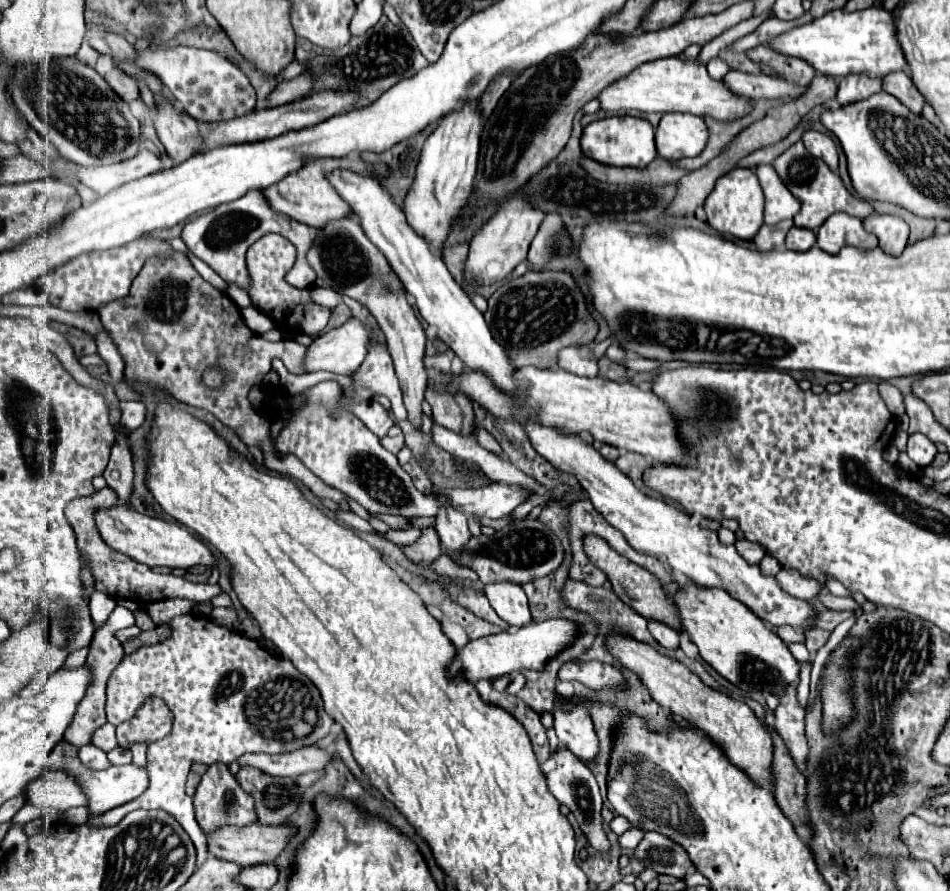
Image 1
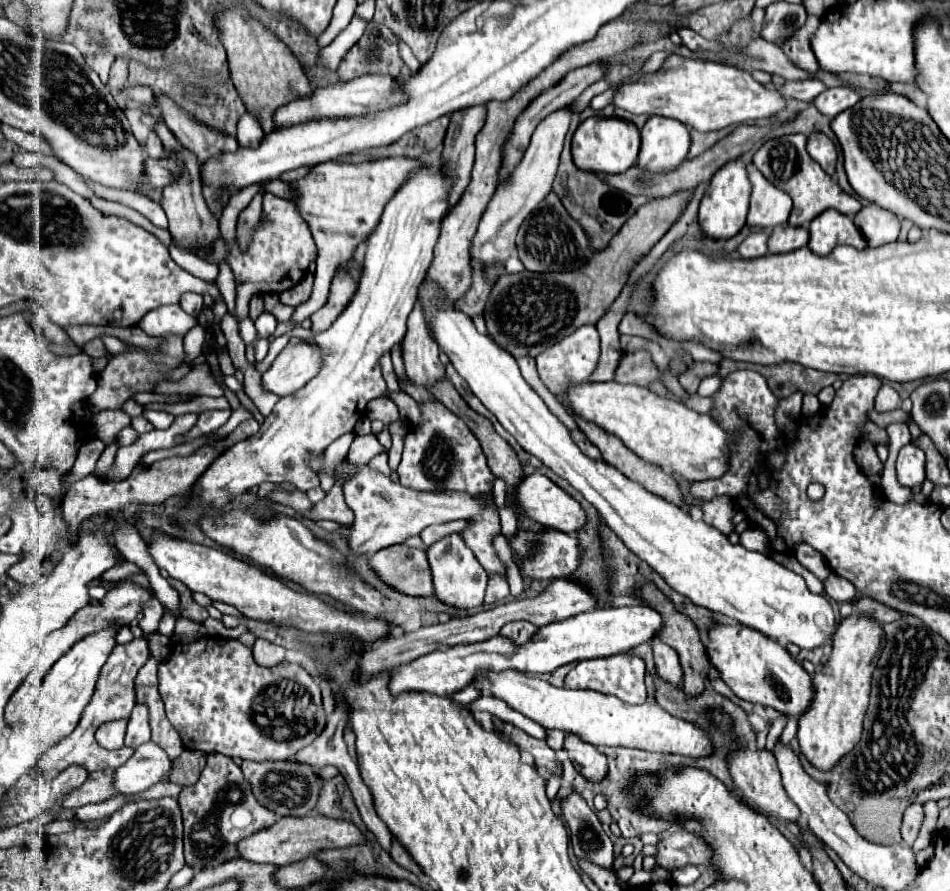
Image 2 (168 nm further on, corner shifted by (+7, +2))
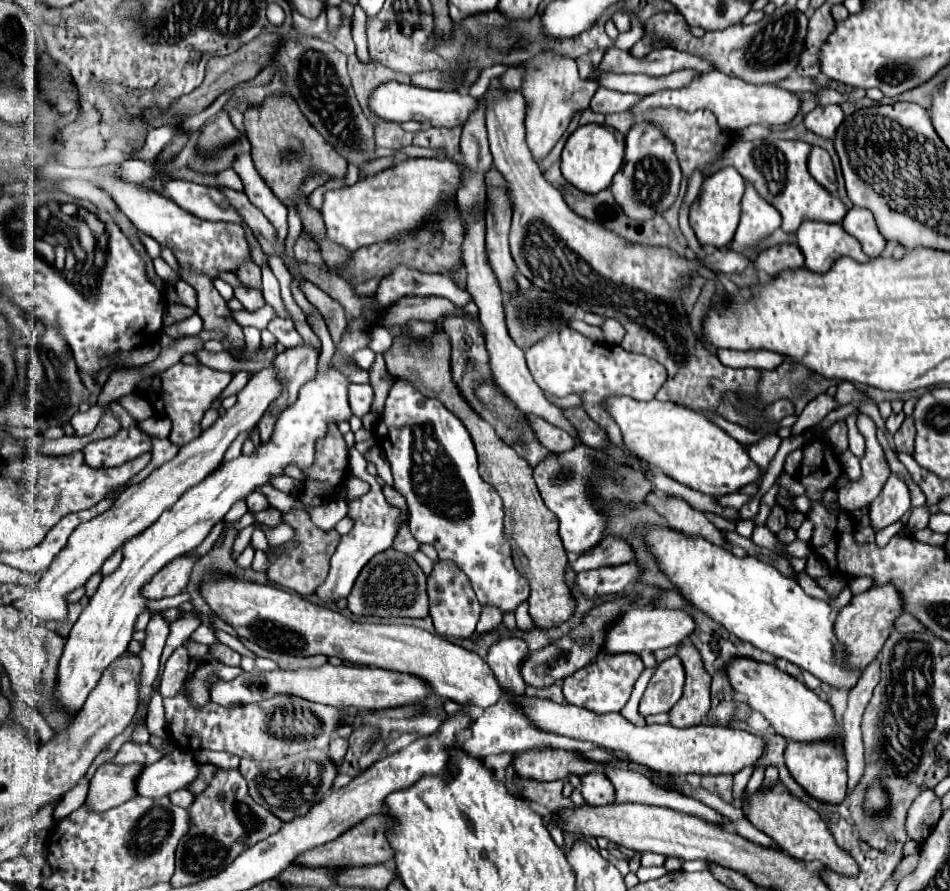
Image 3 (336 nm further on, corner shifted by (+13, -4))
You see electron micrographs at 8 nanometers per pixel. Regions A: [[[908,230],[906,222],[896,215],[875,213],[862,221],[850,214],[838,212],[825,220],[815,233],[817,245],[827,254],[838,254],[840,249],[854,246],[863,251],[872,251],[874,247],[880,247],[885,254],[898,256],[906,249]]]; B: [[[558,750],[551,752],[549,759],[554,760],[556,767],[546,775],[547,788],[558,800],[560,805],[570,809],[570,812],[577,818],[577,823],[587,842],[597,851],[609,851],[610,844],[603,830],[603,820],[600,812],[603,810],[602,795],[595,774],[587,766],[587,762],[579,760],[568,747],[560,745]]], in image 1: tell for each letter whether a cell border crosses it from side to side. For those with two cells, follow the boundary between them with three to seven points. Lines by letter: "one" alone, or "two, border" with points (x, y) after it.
A: two, border (863, 221), (862, 226), (875, 236), (878, 246)
B: one

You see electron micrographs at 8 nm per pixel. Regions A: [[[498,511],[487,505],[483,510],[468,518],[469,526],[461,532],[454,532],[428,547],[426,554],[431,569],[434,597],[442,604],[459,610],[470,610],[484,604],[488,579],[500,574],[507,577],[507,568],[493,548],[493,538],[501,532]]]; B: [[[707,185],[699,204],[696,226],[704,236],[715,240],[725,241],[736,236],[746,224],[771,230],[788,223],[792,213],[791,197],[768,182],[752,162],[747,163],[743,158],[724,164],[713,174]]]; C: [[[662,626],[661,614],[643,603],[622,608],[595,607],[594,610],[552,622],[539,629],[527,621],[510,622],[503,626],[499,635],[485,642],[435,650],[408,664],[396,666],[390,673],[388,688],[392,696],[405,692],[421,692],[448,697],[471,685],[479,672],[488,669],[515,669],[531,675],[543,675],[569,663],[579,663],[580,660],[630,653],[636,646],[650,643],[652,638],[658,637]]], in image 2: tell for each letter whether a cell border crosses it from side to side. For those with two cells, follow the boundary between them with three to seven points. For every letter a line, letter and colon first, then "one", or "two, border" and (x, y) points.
A: two, border (458, 532), (473, 555), (488, 578)
B: two, border (747, 163), (745, 168), (751, 184), (751, 191), (745, 218), (746, 223)
C: two, border (538, 629), (521, 645), (516, 645), (509, 638), (501, 634), (499, 635)

